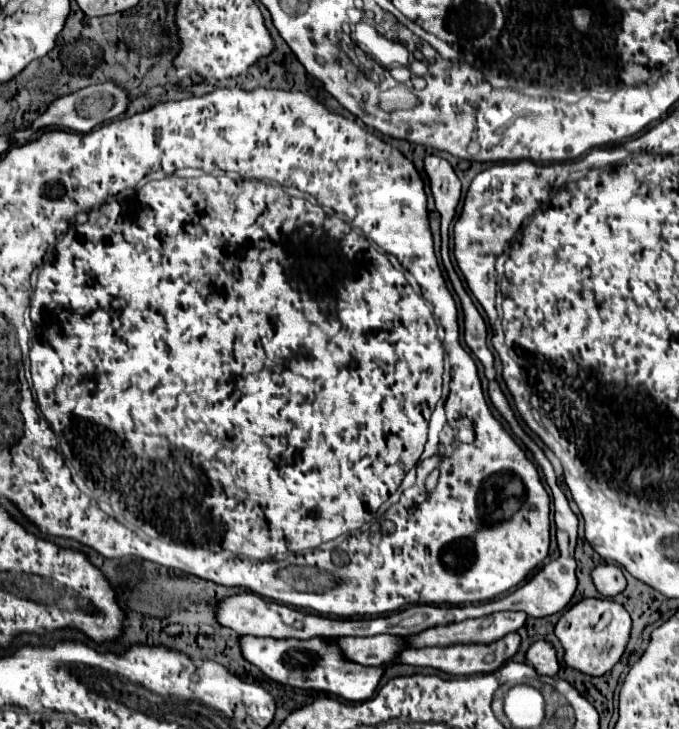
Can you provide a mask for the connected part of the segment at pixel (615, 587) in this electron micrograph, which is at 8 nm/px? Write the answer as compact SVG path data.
M600 564L592 572L592 580L602 596L616 596L626 588L626 578L616 564Z

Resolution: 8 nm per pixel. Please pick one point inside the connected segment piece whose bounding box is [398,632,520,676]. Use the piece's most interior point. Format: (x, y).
(463, 660)

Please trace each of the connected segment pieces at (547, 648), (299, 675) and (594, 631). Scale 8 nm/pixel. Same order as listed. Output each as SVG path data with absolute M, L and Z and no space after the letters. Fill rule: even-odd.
M538 640L528 648L526 662L532 664L538 670L538 674L544 674L544 676L556 676L560 668L556 658L556 648L546 640Z
M242 636L240 644L242 644L244 658L254 666L258 666L268 678L296 688L330 692L334 696L354 700L354 702L370 698L384 674L384 666L356 666L356 662L350 662L342 654L342 650L336 650L334 638L276 640L276 638Z
M586 598L560 616L554 634L564 646L564 660L568 666L590 676L602 676L624 654L626 644L630 640L630 630L632 618L622 604L612 602L608 598Z

